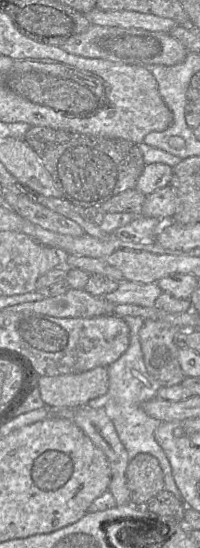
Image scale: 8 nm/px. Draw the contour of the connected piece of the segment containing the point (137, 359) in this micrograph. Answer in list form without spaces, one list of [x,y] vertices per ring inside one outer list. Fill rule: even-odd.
[[[125,316],[123,319],[130,329],[129,347],[115,362],[107,367],[109,376],[107,393],[90,400],[86,405],[91,408],[105,410],[130,460],[139,453],[148,453],[157,458],[164,476],[164,489],[181,500],[181,493],[175,484],[170,462],[154,436],[155,430],[162,422],[147,415],[141,407],[144,402],[156,398],[157,392],[161,388],[160,384],[148,373],[144,363],[139,330],[145,320],[133,316]]]

